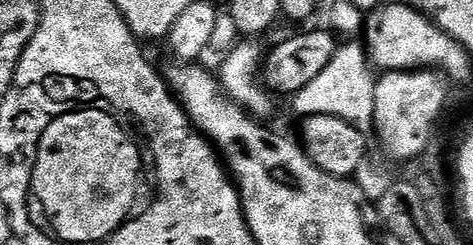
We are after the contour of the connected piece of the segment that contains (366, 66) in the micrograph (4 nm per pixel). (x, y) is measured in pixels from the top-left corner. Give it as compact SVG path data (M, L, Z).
M338 47L331 62L323 66L319 78L307 82L307 86L299 93L300 115L334 116L346 120L351 126L355 126L355 130L366 134L372 133L376 85L375 72L368 55L364 51L356 52L353 48Z

